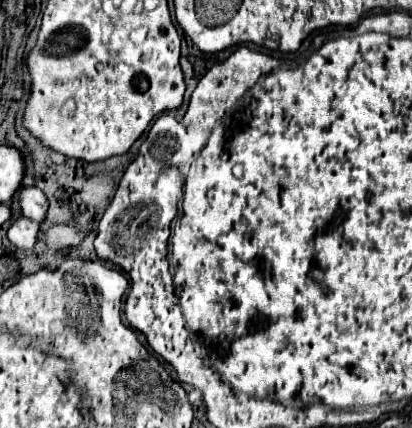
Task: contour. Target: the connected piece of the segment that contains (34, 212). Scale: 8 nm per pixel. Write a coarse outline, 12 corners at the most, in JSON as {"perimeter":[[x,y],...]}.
{"perimeter":[[37,186],[23,188],[19,196],[23,216],[41,224],[49,200]]}

